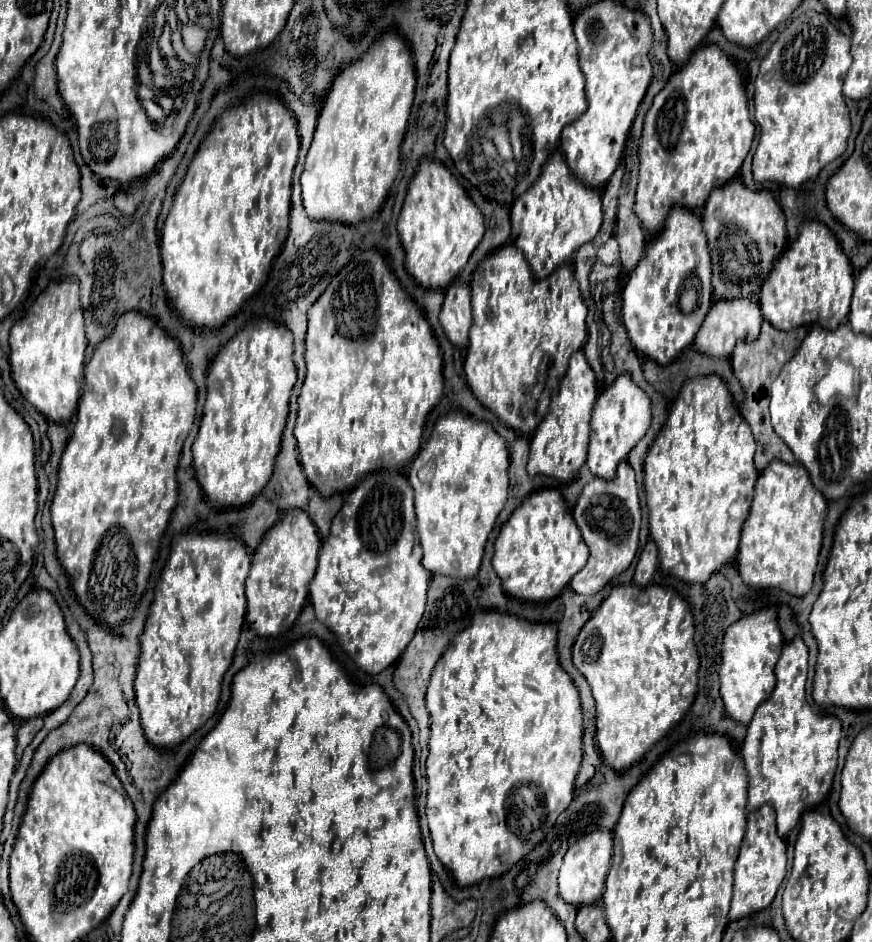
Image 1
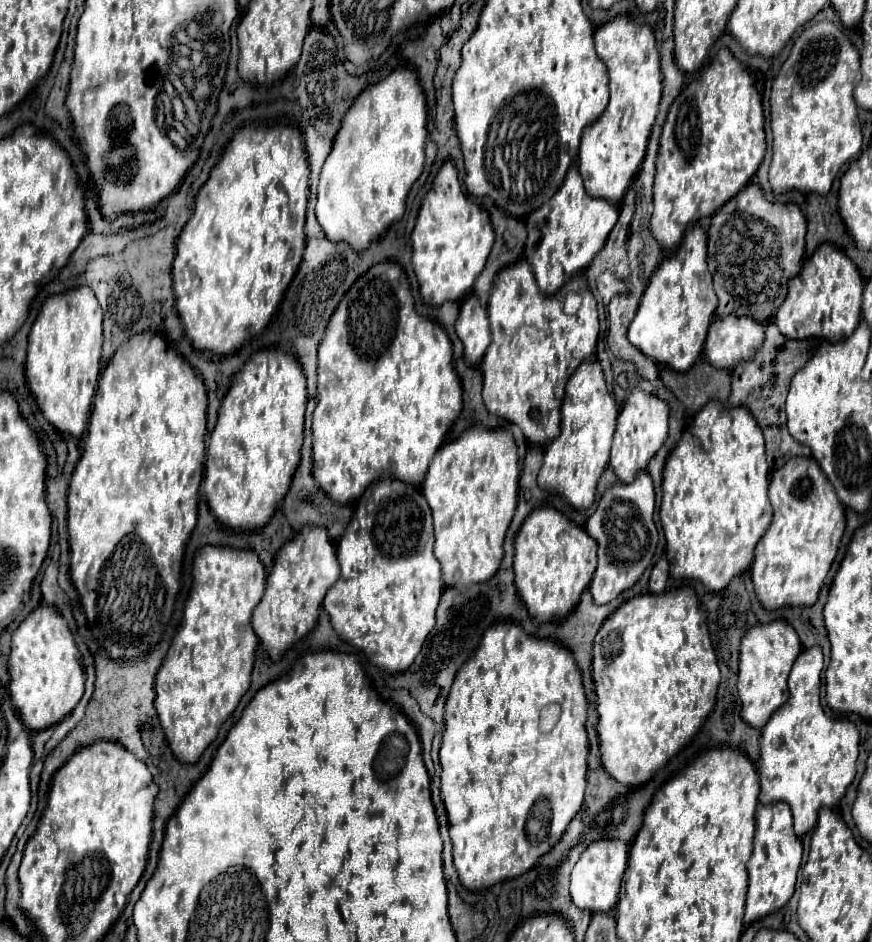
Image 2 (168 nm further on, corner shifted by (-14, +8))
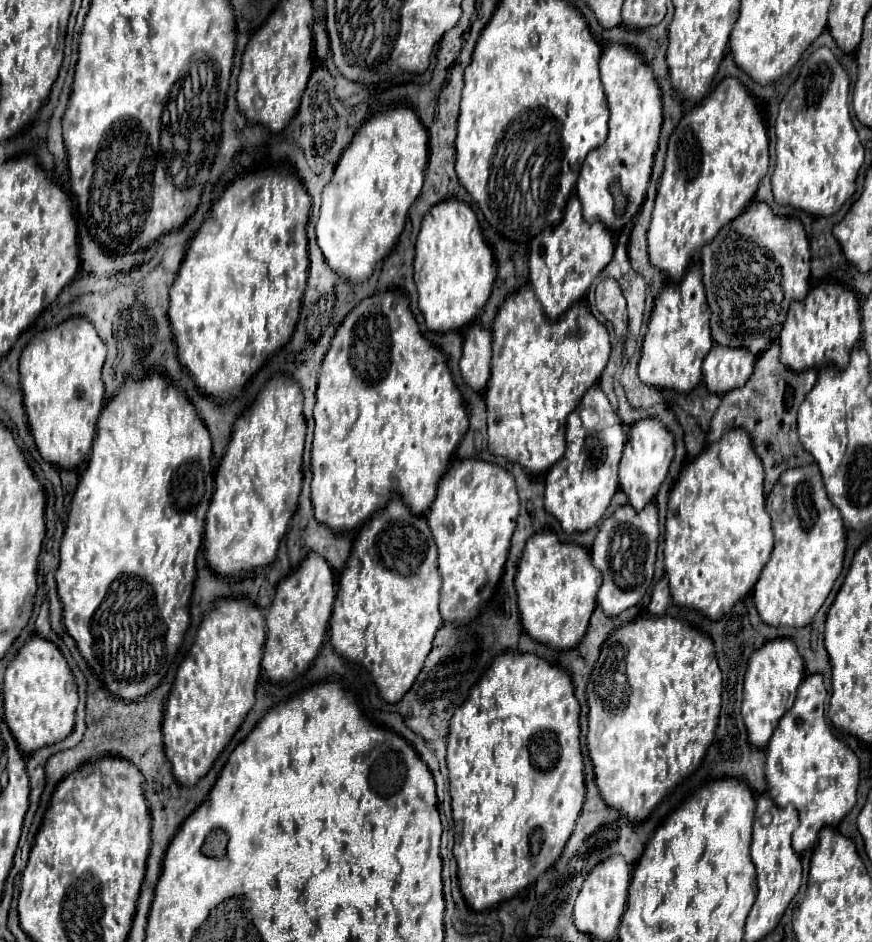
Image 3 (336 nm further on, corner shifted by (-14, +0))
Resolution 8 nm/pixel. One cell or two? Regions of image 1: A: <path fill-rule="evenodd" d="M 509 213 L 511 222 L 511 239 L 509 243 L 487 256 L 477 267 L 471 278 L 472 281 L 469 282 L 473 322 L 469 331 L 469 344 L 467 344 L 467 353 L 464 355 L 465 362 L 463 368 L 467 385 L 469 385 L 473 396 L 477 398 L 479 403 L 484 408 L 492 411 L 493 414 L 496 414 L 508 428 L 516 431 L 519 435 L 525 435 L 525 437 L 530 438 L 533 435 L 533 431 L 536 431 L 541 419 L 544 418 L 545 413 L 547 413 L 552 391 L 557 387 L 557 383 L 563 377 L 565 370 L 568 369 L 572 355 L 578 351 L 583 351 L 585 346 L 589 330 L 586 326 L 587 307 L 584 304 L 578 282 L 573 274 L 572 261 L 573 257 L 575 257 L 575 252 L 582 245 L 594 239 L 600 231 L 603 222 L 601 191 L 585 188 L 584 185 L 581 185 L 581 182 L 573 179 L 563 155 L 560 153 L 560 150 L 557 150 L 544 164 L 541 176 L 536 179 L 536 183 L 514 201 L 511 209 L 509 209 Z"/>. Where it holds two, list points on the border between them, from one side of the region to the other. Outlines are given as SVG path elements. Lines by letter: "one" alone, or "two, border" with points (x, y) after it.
A: two, border (508, 244), (520, 252), (529, 270), (538, 278), (547, 276), (557, 266), (571, 264)

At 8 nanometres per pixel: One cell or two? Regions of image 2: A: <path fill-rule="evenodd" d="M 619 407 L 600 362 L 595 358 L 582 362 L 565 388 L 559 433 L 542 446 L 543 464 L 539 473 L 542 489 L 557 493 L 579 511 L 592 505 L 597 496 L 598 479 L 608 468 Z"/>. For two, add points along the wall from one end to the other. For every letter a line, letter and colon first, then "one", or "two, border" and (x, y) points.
A: one

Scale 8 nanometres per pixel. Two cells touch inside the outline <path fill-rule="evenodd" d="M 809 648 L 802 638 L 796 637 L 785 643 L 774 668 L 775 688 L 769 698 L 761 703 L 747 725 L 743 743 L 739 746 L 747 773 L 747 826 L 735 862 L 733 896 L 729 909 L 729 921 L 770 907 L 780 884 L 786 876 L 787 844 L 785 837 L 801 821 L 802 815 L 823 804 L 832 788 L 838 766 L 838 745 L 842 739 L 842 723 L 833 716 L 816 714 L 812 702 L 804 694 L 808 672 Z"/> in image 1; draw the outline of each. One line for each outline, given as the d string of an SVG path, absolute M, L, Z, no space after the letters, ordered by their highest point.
M802 638L785 643L774 668L775 688L756 709L739 746L747 773L747 811L762 805L774 808L777 833L782 839L798 825L805 812L826 801L836 774L838 745L842 739L840 719L816 714L804 694L808 654L809 648Z
M762 805L757 810L747 813L747 826L735 862L733 896L729 909L729 921L739 920L745 916L770 907L780 884L786 876L787 844L777 833L777 821L774 808Z

